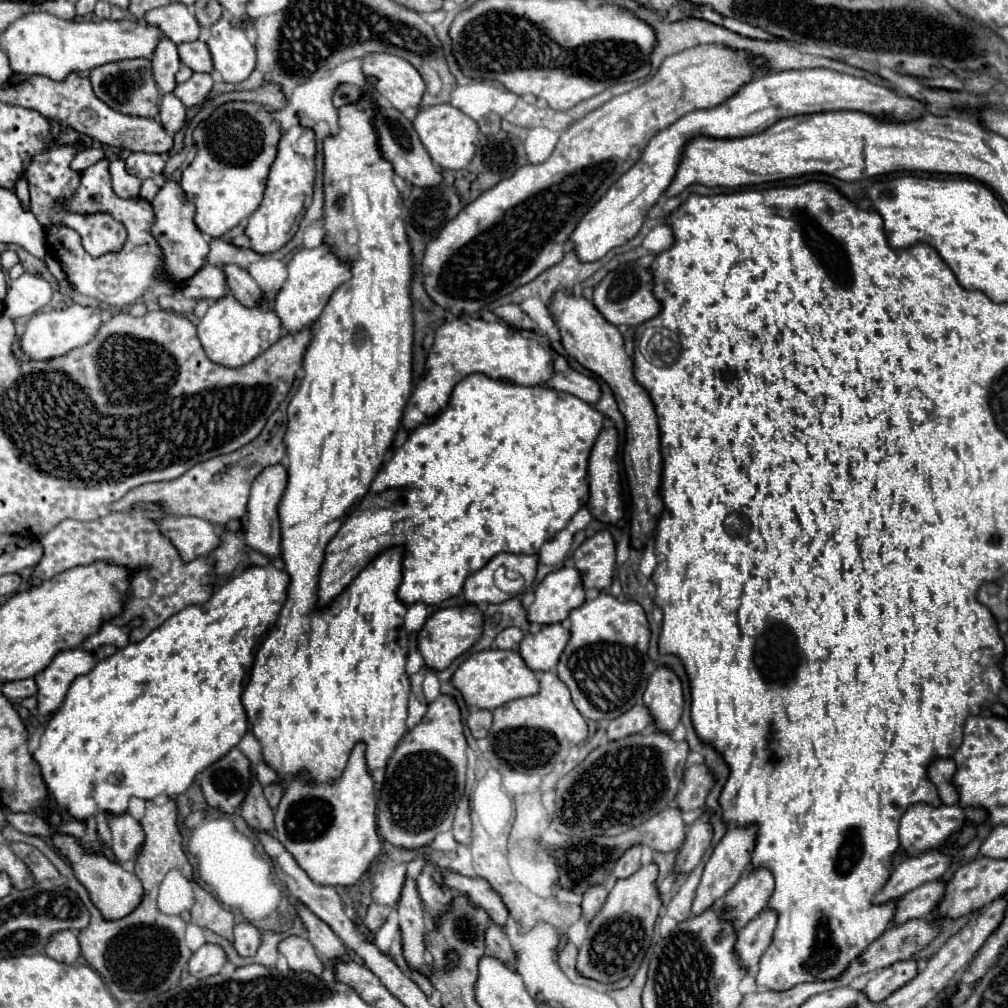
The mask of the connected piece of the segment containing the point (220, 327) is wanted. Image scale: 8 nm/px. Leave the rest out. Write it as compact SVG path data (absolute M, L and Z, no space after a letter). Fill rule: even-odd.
M227 295L223 299L217 299L211 303L209 311L197 325L199 341L205 349L205 355L223 367L241 367L245 363L251 363L257 355L261 355L265 349L269 349L279 337L281 337L281 321L269 309L267 297L263 297L261 307L243 307L233 295Z

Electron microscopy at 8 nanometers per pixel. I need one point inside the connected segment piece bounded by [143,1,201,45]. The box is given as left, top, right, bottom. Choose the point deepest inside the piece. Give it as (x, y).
(176, 20)

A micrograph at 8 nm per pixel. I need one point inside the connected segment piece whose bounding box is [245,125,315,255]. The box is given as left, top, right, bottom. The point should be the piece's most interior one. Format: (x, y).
(290, 182)

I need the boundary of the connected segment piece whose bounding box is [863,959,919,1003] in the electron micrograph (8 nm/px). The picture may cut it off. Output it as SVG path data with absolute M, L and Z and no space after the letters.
M915 959L893 963L891 967L881 969L879 973L871 975L867 985L863 987L863 993L867 995L867 999L871 1003L881 1003L893 991L903 987L907 981L911 981L917 975L917 967L919 967L919 963Z

